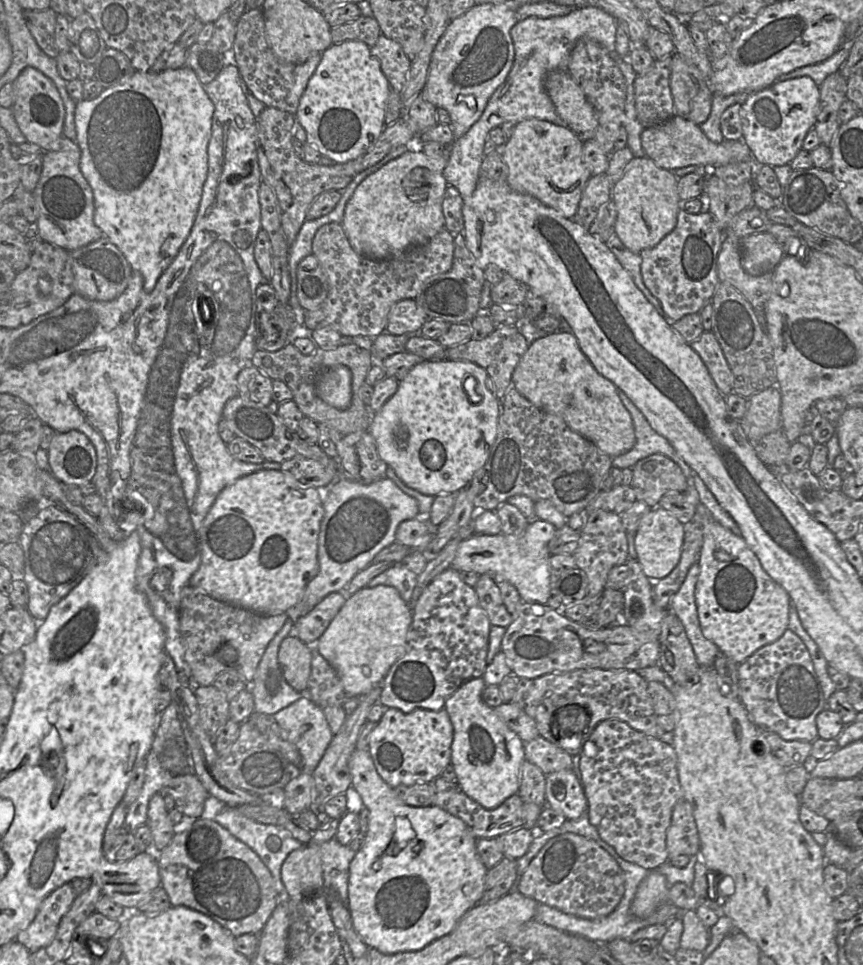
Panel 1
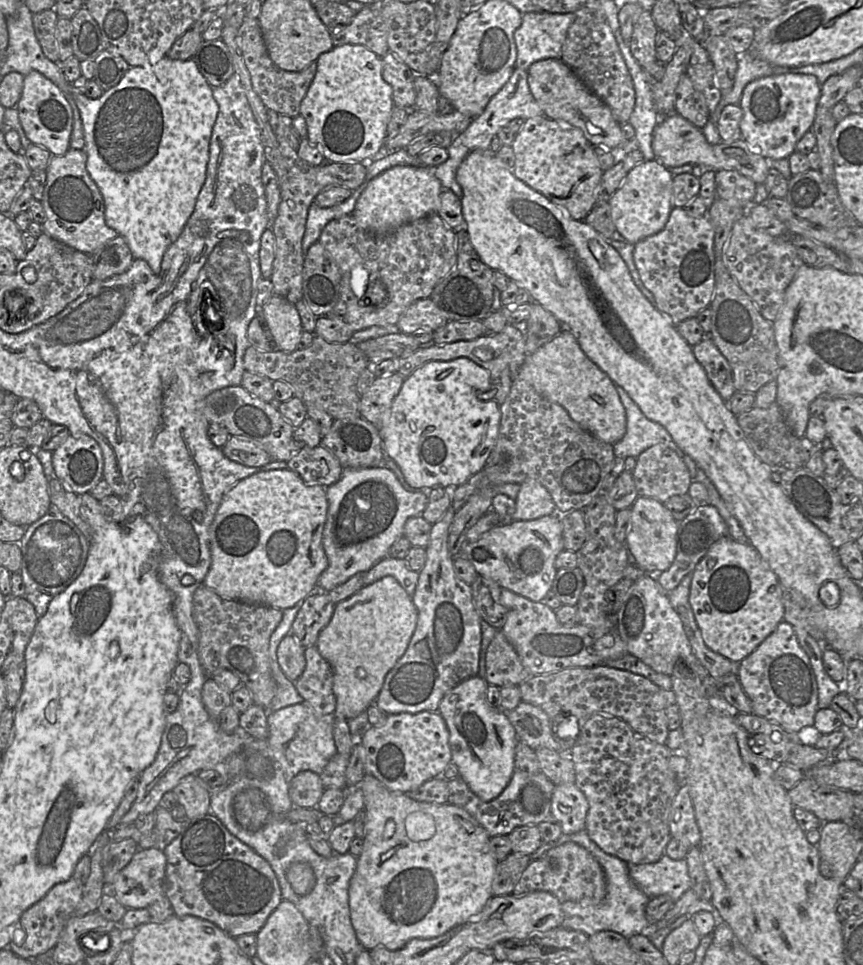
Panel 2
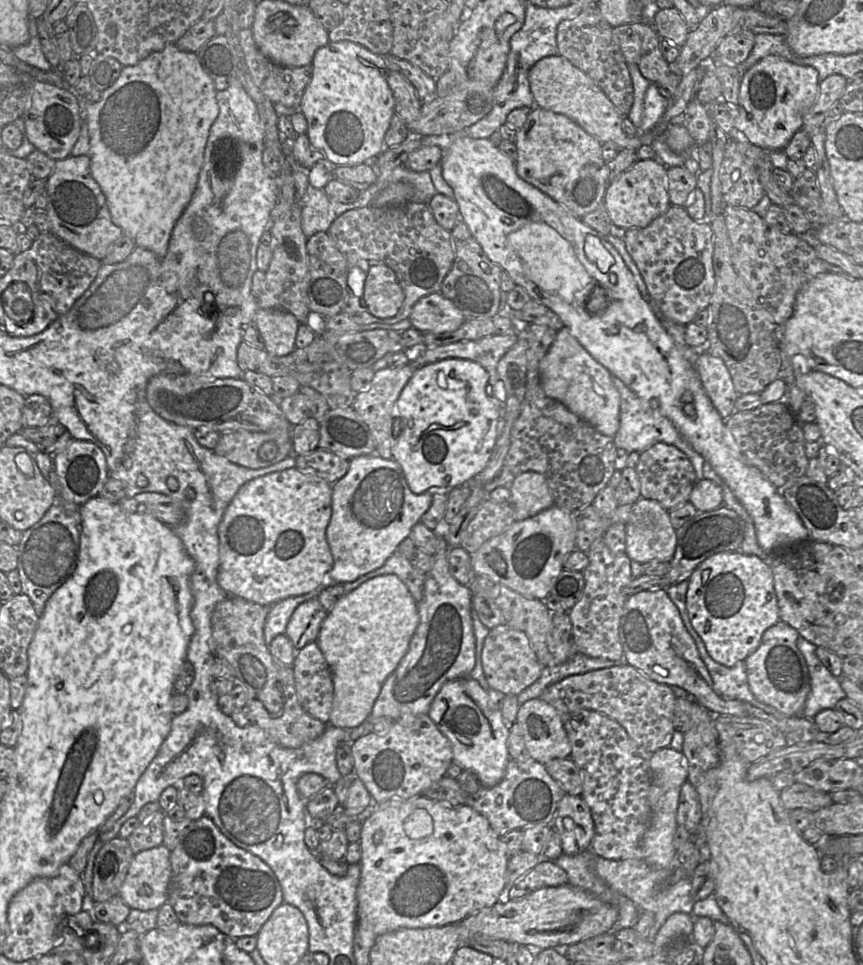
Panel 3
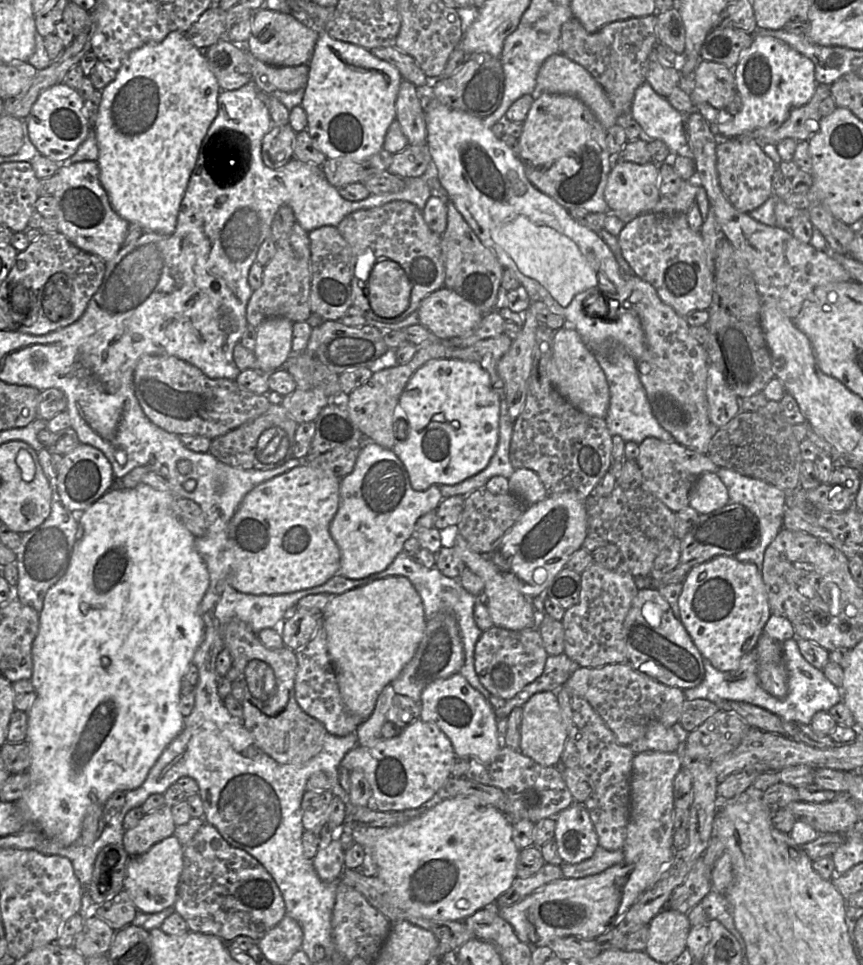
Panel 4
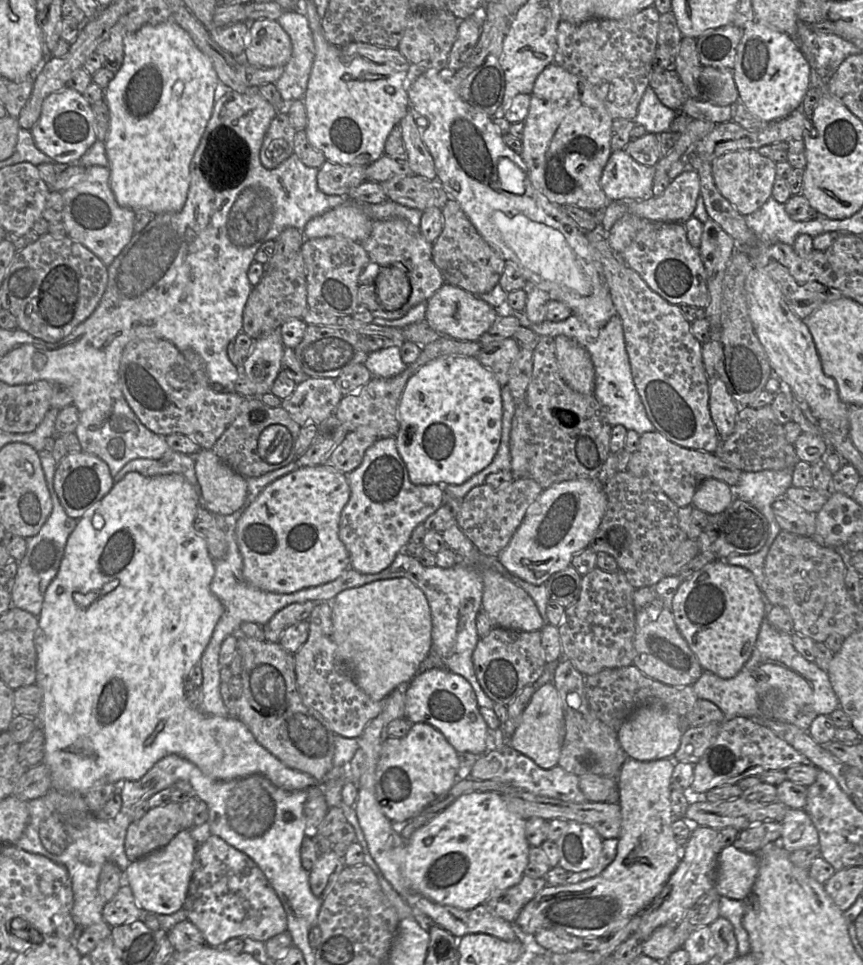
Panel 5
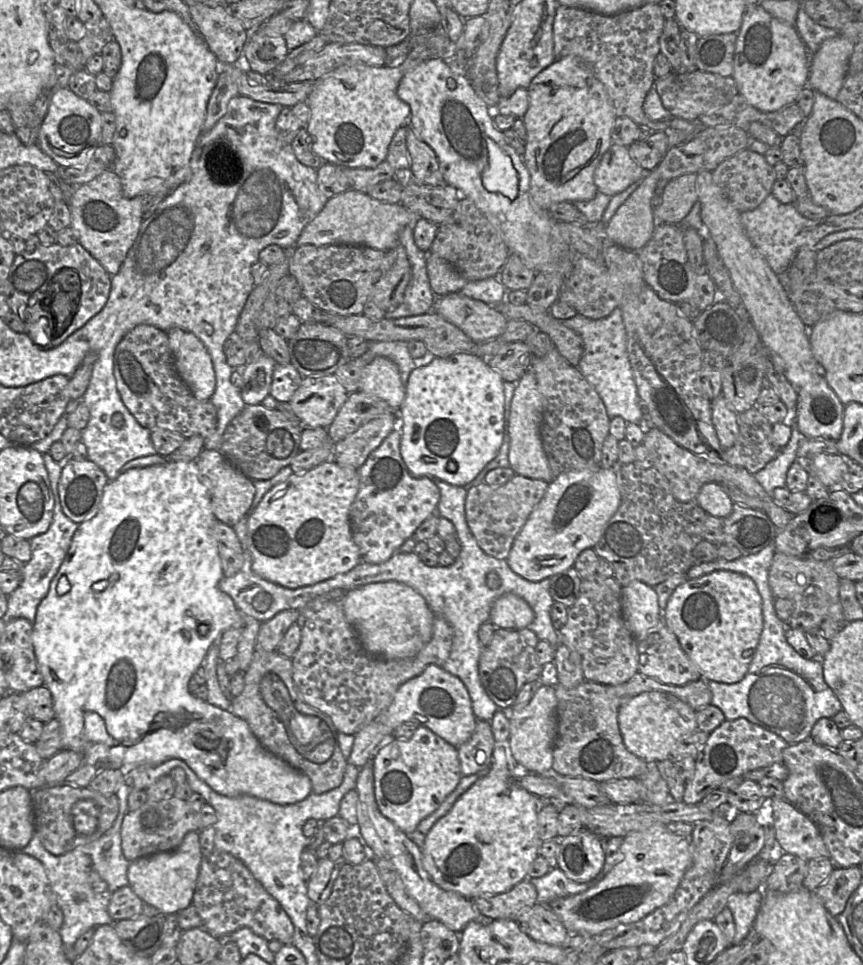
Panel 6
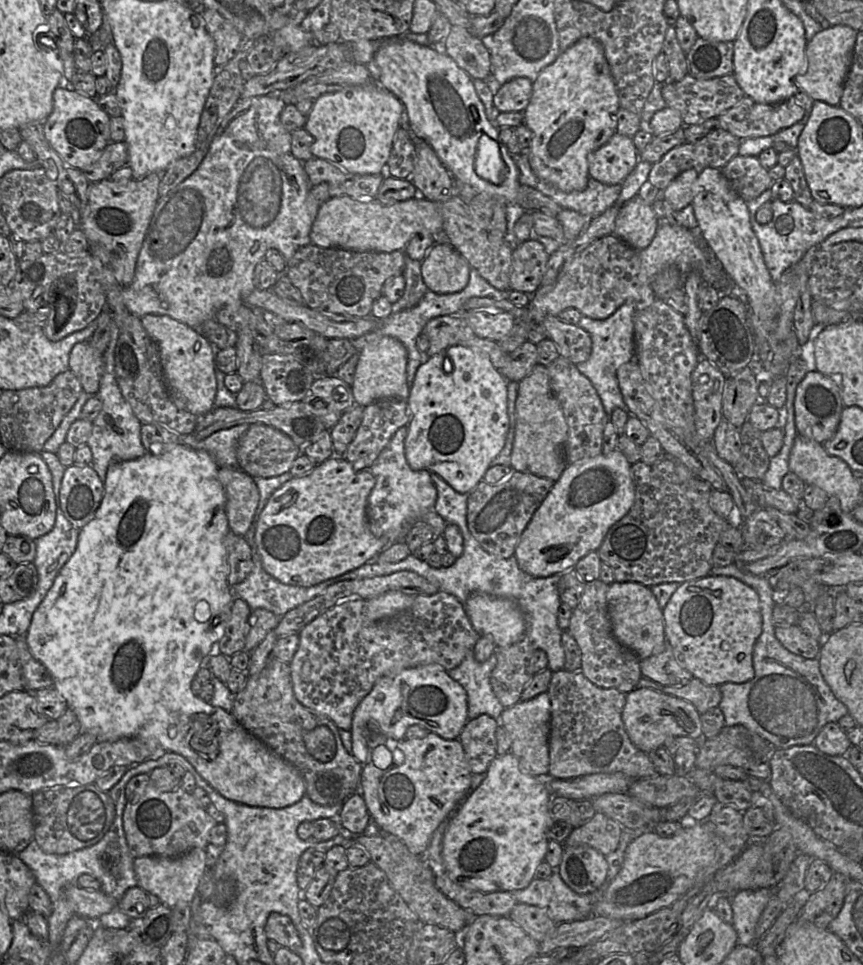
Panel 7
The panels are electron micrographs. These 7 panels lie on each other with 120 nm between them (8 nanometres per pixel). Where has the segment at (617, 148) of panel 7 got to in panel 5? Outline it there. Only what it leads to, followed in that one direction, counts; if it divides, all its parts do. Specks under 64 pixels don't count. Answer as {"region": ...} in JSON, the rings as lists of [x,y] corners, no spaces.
{"region":[[[624,149],[613,150],[602,171],[600,186],[611,200],[653,197],[655,169],[634,160]]]}

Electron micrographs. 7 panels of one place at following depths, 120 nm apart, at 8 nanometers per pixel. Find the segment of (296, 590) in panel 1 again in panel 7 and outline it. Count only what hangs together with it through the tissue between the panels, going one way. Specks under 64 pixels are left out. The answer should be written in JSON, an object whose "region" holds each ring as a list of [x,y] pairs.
{"region":[[[333,456],[323,463],[316,465],[309,473],[299,477],[292,477],[289,481],[275,490],[262,510],[256,525],[255,540],[264,570],[283,584],[311,587],[352,571],[367,562],[374,560],[377,555],[387,547],[386,541],[373,535],[368,526],[366,506],[375,483],[376,479],[371,473],[370,468],[356,468],[343,458],[343,456]]]}

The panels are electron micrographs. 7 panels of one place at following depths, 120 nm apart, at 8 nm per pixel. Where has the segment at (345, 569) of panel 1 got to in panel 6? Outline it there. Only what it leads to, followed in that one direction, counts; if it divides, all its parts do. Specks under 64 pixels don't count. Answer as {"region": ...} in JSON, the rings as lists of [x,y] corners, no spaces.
{"region":[[[393,430],[358,469],[359,491],[351,506],[349,523],[362,562],[381,564],[390,559],[411,538],[417,528],[436,514],[440,491],[428,476],[414,477],[400,452],[401,432]]]}

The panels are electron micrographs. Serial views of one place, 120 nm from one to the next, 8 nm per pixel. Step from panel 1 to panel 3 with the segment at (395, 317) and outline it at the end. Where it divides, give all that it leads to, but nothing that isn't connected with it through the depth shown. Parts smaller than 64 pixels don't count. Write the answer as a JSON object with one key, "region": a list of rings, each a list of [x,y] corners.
{"region":[[[435,292],[414,305],[409,320],[422,333],[444,333],[458,329],[467,318],[450,299]]]}

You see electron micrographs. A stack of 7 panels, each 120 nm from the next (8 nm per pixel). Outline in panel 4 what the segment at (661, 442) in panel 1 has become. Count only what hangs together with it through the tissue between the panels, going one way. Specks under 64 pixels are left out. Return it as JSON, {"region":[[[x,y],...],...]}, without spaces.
{"region":[[[620,347],[609,353],[594,353],[594,355],[609,385],[610,403],[605,421],[610,434],[619,435],[625,442],[633,441],[638,445],[648,437],[658,438],[665,442],[675,442],[673,436],[658,423],[652,413],[651,405],[639,378],[636,360]]]}

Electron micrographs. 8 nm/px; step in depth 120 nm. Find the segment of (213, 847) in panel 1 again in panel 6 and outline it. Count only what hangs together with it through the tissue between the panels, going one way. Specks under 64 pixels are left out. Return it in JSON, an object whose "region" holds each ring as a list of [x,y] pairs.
{"region":[[[214,849],[210,855],[203,856],[192,905],[194,905],[198,915],[203,921],[202,928],[215,938],[221,938],[237,929],[247,927],[268,942],[277,940],[283,945],[292,944],[294,926],[285,910],[281,907],[279,902],[265,890],[261,883],[255,879],[245,864],[230,853],[215,851]]]}

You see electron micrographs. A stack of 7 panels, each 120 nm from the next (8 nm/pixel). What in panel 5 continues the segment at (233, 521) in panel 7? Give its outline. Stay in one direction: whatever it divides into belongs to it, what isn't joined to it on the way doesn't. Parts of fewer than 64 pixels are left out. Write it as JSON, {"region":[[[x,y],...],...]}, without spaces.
{"region":[[[201,449],[194,457],[201,506],[219,515],[231,515],[239,510],[247,498],[246,478],[223,462],[212,449]]]}

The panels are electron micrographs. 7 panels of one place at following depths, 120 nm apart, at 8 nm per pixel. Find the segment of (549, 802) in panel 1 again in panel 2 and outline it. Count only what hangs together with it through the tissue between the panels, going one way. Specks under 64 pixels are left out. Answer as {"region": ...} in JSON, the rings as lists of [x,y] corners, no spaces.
{"region":[[[575,784],[554,787],[551,815],[560,824],[562,834],[570,835],[585,830],[588,809],[585,795]]]}

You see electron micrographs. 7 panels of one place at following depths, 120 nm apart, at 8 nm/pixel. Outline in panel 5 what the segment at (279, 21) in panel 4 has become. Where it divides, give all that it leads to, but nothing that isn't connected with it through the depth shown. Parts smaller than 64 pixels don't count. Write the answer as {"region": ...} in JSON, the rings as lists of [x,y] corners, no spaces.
{"region":[[[257,19],[250,22],[244,51],[249,65],[267,68],[284,67],[290,60],[291,54],[291,39],[277,20]]]}

